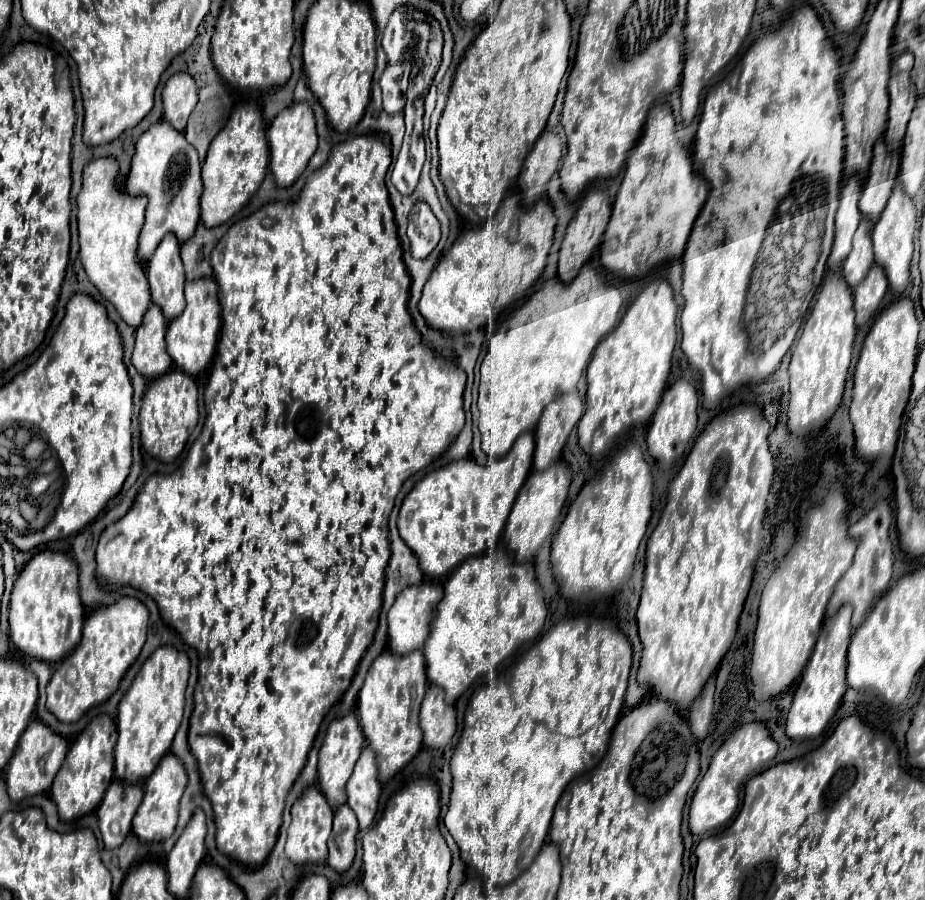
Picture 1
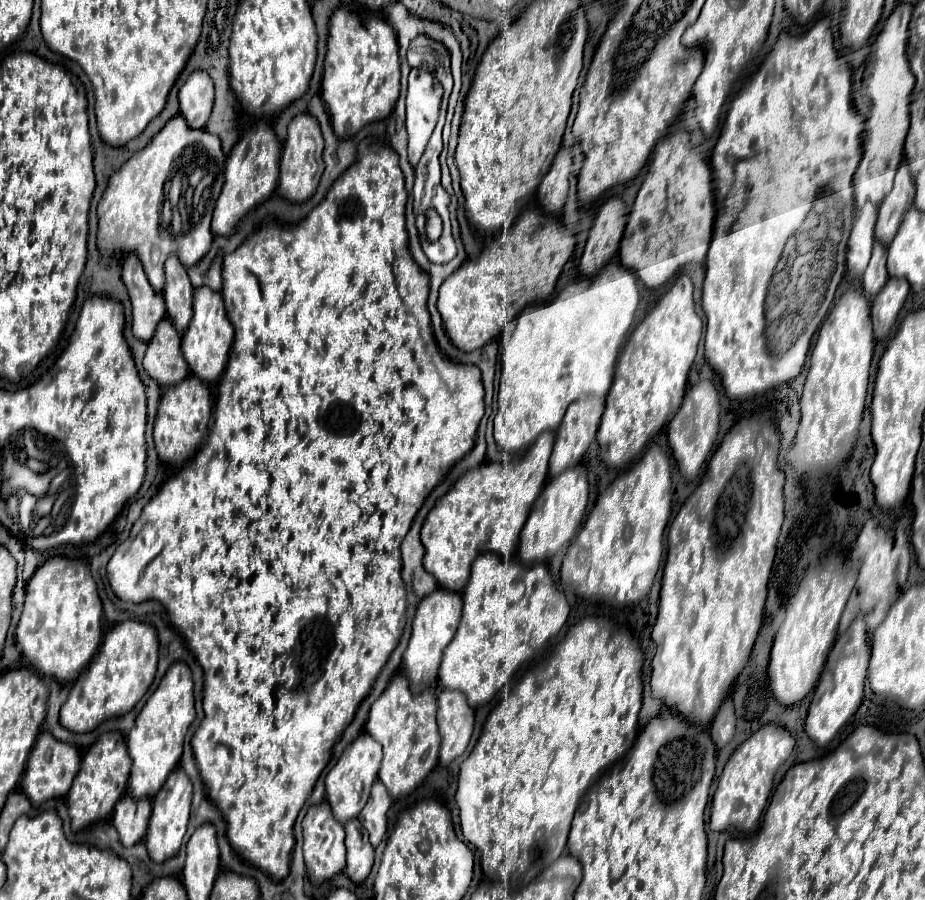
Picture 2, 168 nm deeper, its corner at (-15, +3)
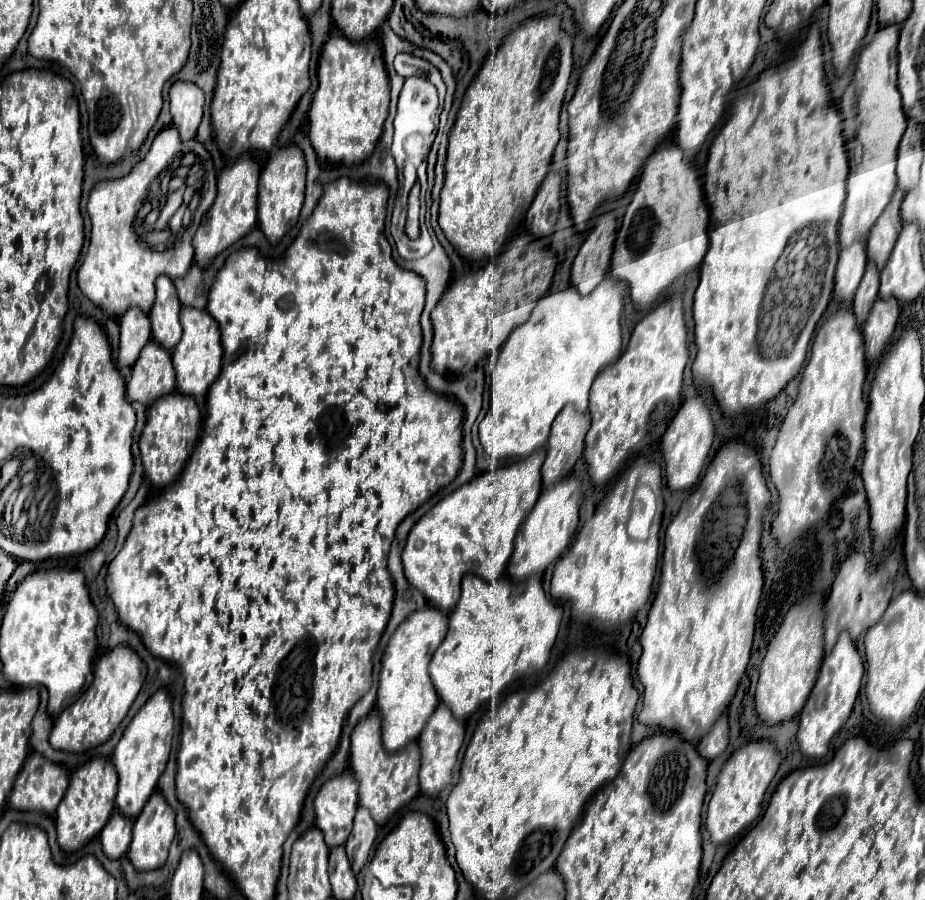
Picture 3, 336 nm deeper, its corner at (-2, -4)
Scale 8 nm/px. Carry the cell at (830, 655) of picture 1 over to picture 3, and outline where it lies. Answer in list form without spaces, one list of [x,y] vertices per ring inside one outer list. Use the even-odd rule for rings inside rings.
[[[842,631],[832,653],[824,657],[816,685],[814,685],[814,689],[812,689],[812,693],[810,693],[802,713],[800,713],[800,727],[798,727],[796,739],[798,739],[802,755],[824,757],[828,753],[830,739],[840,731],[840,727],[846,723],[846,719],[852,713],[854,701],[856,701],[858,691],[860,691],[862,675],[864,675],[862,657],[858,655],[848,631]]]

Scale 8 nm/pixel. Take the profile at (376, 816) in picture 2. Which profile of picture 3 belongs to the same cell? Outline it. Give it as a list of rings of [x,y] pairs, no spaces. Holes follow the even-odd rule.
[[[360,805],[356,815],[354,815],[352,833],[350,833],[348,841],[346,841],[346,853],[348,853],[350,861],[352,861],[354,873],[358,873],[362,869],[362,865],[366,863],[376,835],[378,835],[378,825],[370,817],[370,811],[366,811],[366,807]]]

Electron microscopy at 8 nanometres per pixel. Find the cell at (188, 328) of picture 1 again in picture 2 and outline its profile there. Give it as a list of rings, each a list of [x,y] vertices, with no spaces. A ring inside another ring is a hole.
[[[207,286],[195,290],[195,294],[193,294],[193,312],[195,312],[195,316],[193,316],[187,332],[183,334],[181,350],[183,350],[183,356],[189,364],[191,374],[197,376],[203,384],[211,384],[223,374],[223,370],[227,366],[235,330],[233,330],[231,320],[227,318],[221,294],[207,288]]]

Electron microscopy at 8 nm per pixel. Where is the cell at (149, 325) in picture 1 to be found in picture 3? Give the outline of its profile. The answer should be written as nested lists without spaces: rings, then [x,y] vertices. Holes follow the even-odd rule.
[[[148,341],[132,367],[128,383],[128,401],[140,401],[144,405],[154,399],[172,393],[176,387],[175,370],[170,363],[170,353],[156,341]]]

